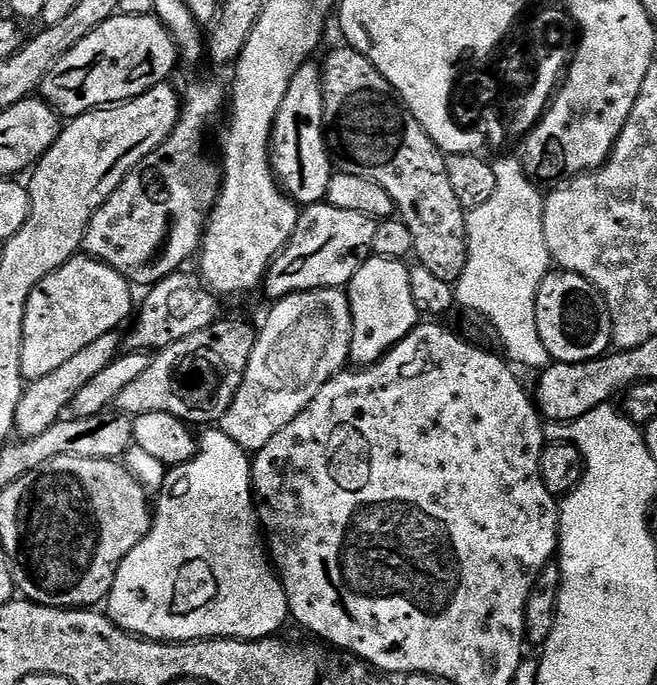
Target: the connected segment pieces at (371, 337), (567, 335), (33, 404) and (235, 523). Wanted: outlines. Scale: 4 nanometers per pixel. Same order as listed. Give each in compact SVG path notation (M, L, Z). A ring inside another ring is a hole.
M372 256L354 274L346 286L352 315L350 360L353 365L367 366L381 360L402 338L414 331L420 322L414 298L410 295L409 265L404 260Z
M563 270L549 271L536 295L536 321L542 346L557 364L596 360L613 347L612 319L600 292L586 278Z
M116 330L107 332L102 334L102 338L94 338L94 342L90 342L90 346L86 346L86 350L78 350L78 354L74 358L70 358L70 362L66 362L66 366L58 366L58 370L54 370L54 374L46 374L42 379L31 381L25 387L23 397L19 400L18 408L15 410L13 427L15 433L21 439L28 439L37 437L38 434L48 430L56 420L63 417L64 408L66 410L71 405L78 390L82 390L82 386L86 386L86 382L90 382L90 378L94 378L94 374L106 370L106 366L116 359L121 350L121 333Z
M205 427L198 436L196 456L190 458L188 462L169 467L165 471L164 484L154 500L152 529L144 535L142 542L138 542L138 546L134 546L134 550L130 550L130 554L126 554L122 566L118 566L118 574L108 592L106 615L122 630L133 632L134 635L142 636L145 640L218 640L221 638L263 640L275 637L279 633L276 631L284 623L289 623L284 585L281 584L279 575L266 551L260 522L256 518L256 506L252 498L252 461L249 453L245 452L242 446L238 446L234 438L224 433L223 427Z

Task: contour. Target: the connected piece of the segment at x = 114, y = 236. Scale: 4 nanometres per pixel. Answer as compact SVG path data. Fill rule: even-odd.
M196 84L185 95L180 110L180 120L172 132L153 150L134 170L126 174L126 178L106 198L106 202L90 218L88 229L84 235L83 251L108 264L118 274L122 274L133 286L151 286L165 280L173 272L183 269L188 259L197 255L204 238L204 229L208 223L208 215L220 196L222 168L204 153L204 131L208 123L226 104L226 92L216 84Z

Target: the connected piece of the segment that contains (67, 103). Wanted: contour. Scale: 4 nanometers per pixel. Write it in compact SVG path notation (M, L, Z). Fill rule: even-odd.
M111 16L102 26L98 26L78 46L74 46L44 75L44 80L38 89L39 95L50 107L56 109L61 117L71 118L81 116L94 108L123 104L126 100L133 100L141 96L146 90L165 83L168 75L176 68L178 53L172 35L164 29L161 20L151 16Z

